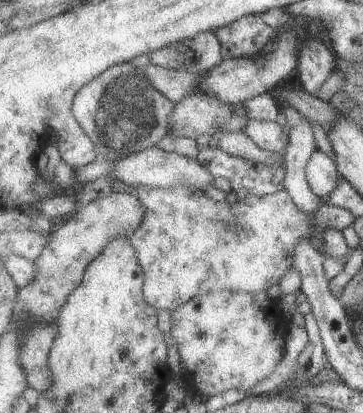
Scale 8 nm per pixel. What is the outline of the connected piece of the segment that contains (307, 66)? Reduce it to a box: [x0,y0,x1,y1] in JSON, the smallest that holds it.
[298,35,338,93]

